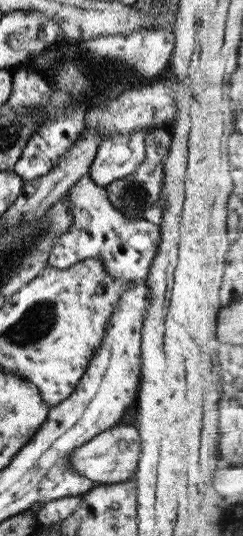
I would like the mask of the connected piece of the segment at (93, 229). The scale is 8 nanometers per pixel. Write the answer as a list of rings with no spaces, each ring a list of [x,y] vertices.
[[[88,174],[81,175],[64,193],[68,197],[71,227],[54,239],[47,254],[47,266],[65,269],[89,258],[99,259],[115,279],[143,281],[157,249],[161,228],[145,219],[125,217],[108,203],[104,186],[94,185]]]

